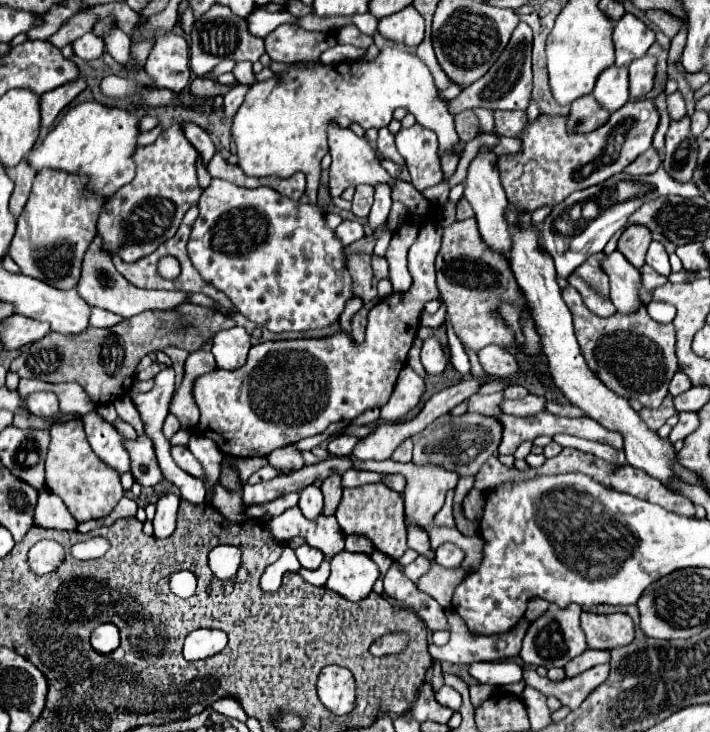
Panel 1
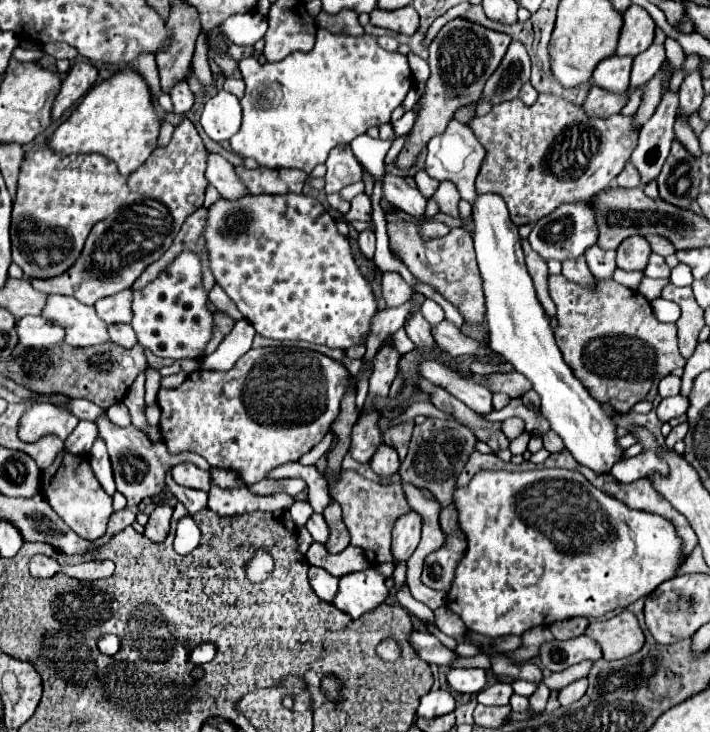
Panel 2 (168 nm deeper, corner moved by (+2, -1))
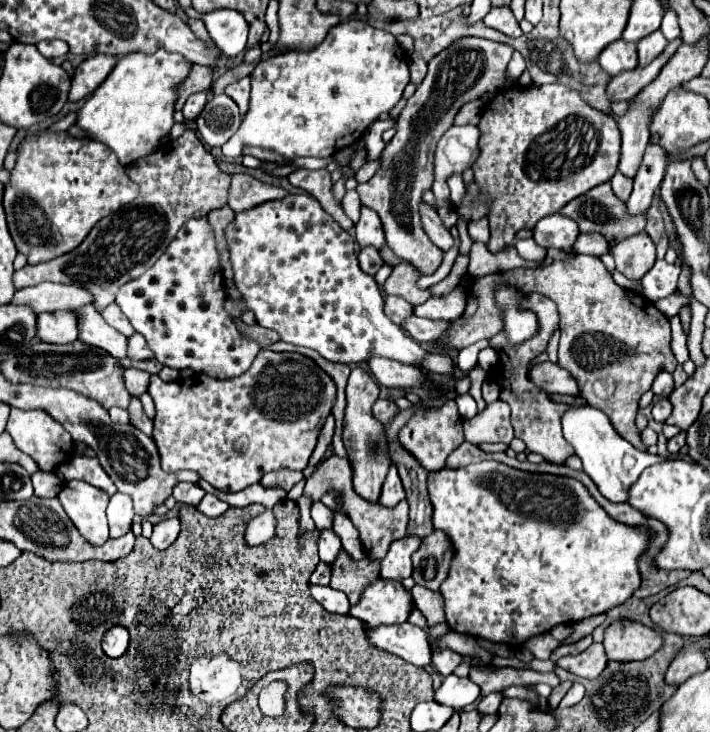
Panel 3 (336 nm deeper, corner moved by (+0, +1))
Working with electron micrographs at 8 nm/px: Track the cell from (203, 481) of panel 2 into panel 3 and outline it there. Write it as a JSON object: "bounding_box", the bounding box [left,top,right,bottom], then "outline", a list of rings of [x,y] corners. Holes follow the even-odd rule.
{"bounding_box":[172,483,206,507],"outline":[[[178,483],[174,487],[174,493],[172,495],[174,495],[174,499],[178,503],[186,503],[186,505],[194,505],[196,507],[206,493],[196,483]]]}

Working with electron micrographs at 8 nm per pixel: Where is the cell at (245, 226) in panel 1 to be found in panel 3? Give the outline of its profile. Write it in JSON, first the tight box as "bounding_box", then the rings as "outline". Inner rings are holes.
{"bounding_box":[226,193,426,367],"outline":[[[304,193],[290,195],[282,201],[268,201],[244,213],[236,213],[236,219],[226,229],[226,241],[234,283],[240,295],[254,311],[258,325],[274,329],[282,341],[314,349],[324,359],[346,365],[356,365],[372,355],[390,357],[414,367],[424,359],[426,351],[410,339],[400,325],[384,315],[384,299],[374,277],[360,273],[352,235],[344,231],[314,197]]]}

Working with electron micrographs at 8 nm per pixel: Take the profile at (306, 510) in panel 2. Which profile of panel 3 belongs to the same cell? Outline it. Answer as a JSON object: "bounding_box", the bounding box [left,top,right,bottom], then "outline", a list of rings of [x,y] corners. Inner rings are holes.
{"bounding_box":[312,501,334,529],"outline":[[[316,501],[312,505],[312,519],[314,519],[314,523],[316,523],[318,529],[332,529],[334,513],[326,505],[322,505],[320,501]]]}

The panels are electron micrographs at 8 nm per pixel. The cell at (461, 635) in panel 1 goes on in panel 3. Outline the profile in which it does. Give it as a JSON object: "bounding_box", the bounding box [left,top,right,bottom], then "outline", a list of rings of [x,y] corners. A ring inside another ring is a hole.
{"bounding_box":[366,621,432,667],"outline":[[[408,621],[400,625],[384,625],[366,631],[370,633],[370,645],[374,645],[380,651],[394,653],[416,667],[428,667],[432,661],[426,633],[420,627],[410,625]]]}

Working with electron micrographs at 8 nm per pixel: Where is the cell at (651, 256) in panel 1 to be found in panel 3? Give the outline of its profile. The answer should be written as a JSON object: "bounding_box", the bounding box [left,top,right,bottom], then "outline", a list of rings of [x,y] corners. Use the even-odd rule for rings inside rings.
{"bounding_box":[642,261,682,301],"outline":[[[656,261],[654,267],[642,277],[644,295],[650,301],[656,301],[656,299],[672,295],[678,289],[680,271],[682,271],[682,267],[678,263],[670,265],[666,261]]]}

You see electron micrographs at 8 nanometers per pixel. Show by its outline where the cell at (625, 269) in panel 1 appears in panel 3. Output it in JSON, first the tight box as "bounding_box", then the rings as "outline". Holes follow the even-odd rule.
{"bounding_box":[574,233,608,257],"outline":[[[580,233],[580,237],[576,239],[574,249],[578,253],[600,257],[602,253],[608,253],[608,243],[600,233]]]}

